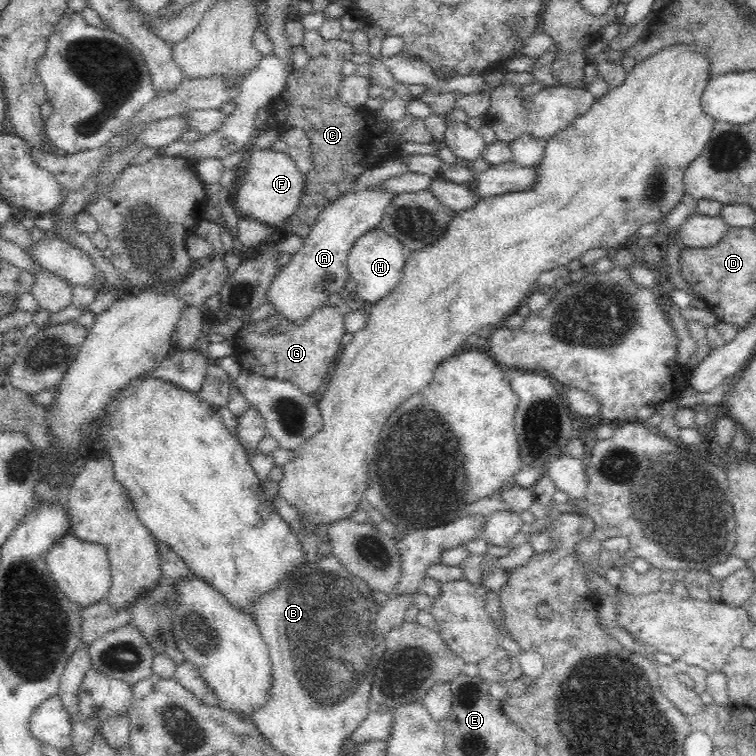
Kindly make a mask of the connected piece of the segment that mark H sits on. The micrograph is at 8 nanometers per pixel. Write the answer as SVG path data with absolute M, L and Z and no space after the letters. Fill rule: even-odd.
M380 228L364 234L356 242L347 262L349 277L356 282L355 292L360 297L360 304L364 306L374 305L388 297L392 290L400 283L402 271L406 266L408 255L396 238L385 234Z

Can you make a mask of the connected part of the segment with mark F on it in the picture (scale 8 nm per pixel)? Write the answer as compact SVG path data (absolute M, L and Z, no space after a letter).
M255 148L251 150L249 163L249 167L241 173L238 196L233 205L240 208L244 217L268 225L272 231L282 229L298 212L308 176L286 152Z

